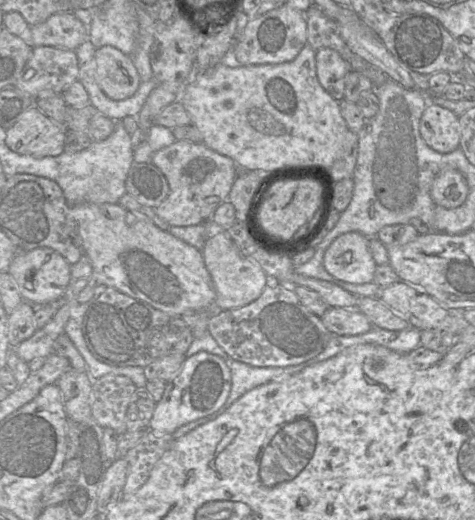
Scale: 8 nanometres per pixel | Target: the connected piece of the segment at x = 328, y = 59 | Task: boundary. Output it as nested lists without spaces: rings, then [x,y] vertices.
[[[331,48],[316,51],[316,73],[322,87],[337,101],[344,99],[345,77],[351,66]]]

